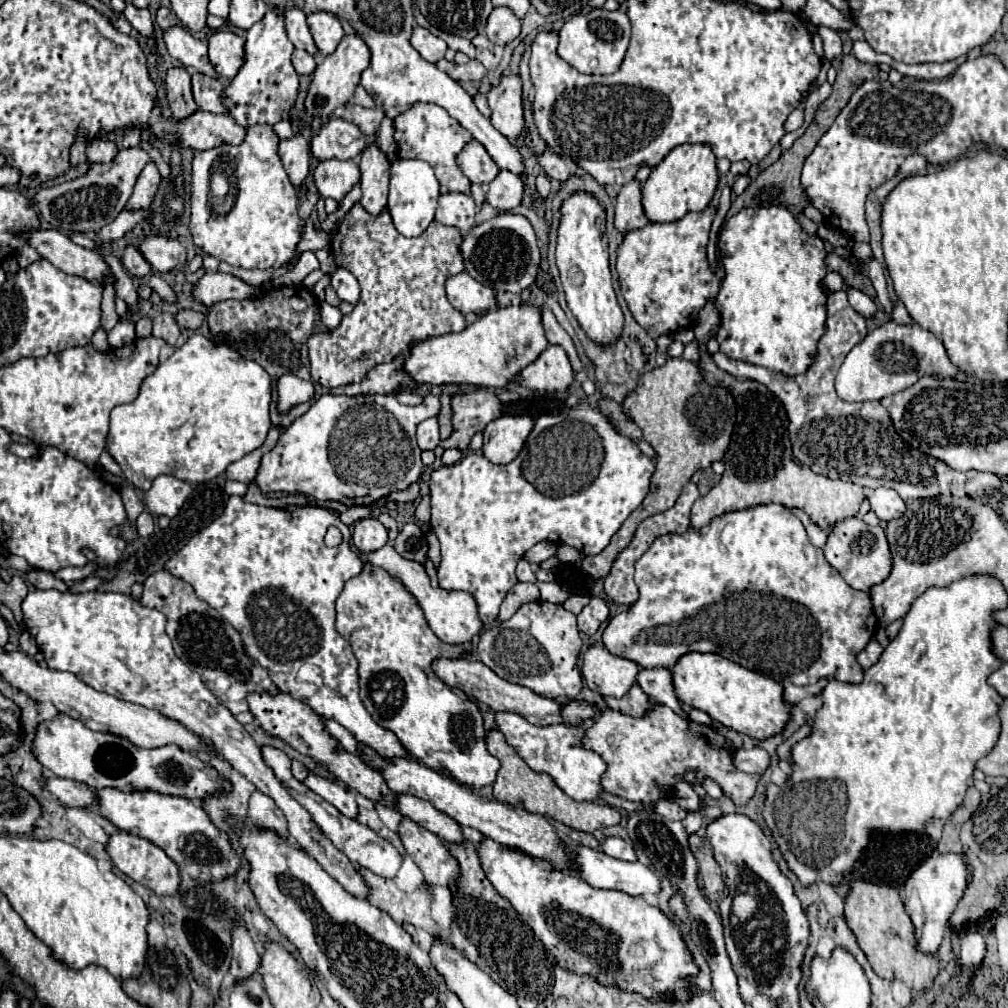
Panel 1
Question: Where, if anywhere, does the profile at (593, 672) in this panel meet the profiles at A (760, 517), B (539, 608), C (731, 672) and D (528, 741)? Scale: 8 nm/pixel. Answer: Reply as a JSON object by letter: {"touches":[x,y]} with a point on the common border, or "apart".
{"A":{"touches":[621,656]},"B":{"touches":[580,669]},"C":"apart","D":"apart"}

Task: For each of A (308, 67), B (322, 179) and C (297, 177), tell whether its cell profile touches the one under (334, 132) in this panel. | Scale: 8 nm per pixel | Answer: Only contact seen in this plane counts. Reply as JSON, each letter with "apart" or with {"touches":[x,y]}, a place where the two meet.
{"A":"apart","B":{"touches":[338,158]},"C":{"touches":[310,151]}}

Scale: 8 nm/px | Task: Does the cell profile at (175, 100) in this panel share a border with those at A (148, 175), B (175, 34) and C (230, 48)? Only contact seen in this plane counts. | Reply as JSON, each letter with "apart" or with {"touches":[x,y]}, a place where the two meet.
{"A":"apart","B":{"touches":[185,67]},"C":"apart"}

